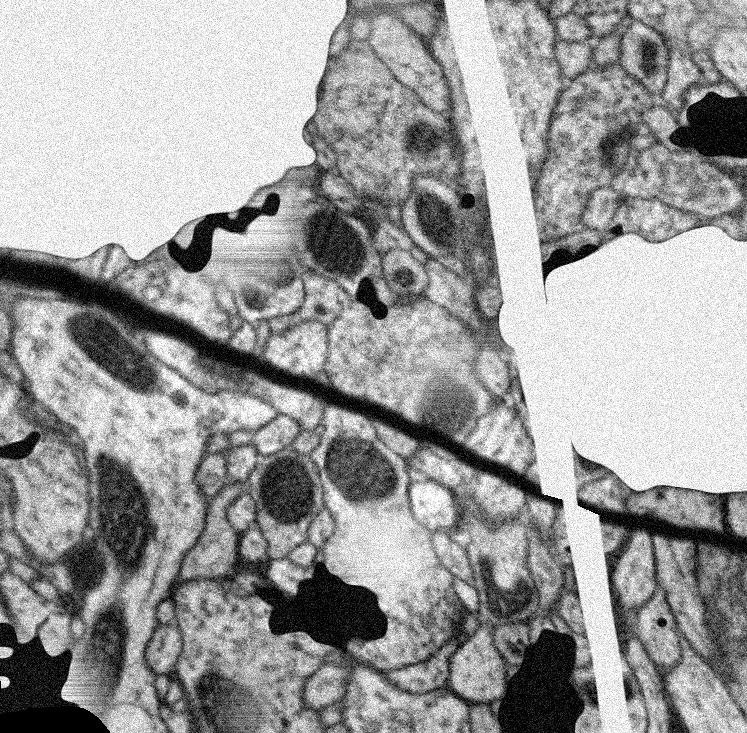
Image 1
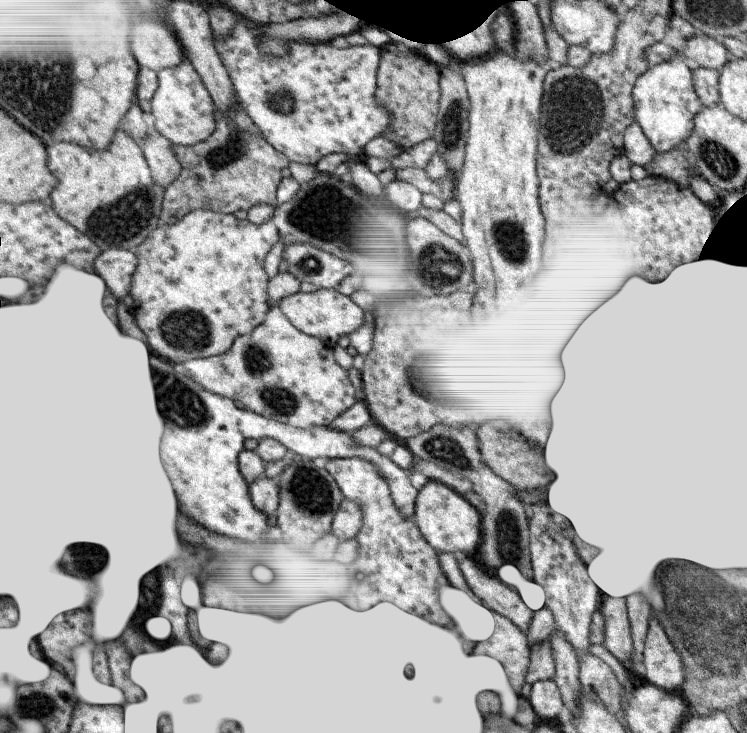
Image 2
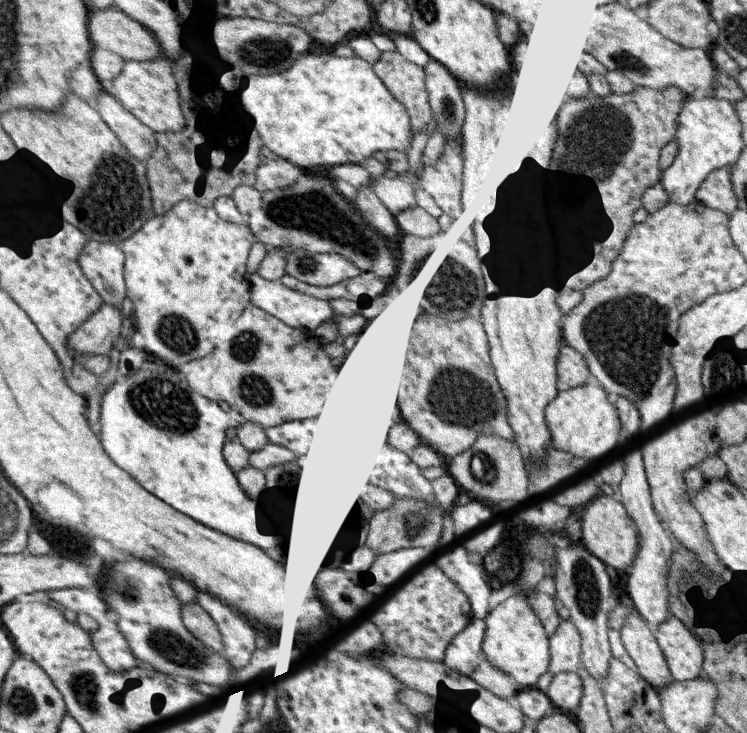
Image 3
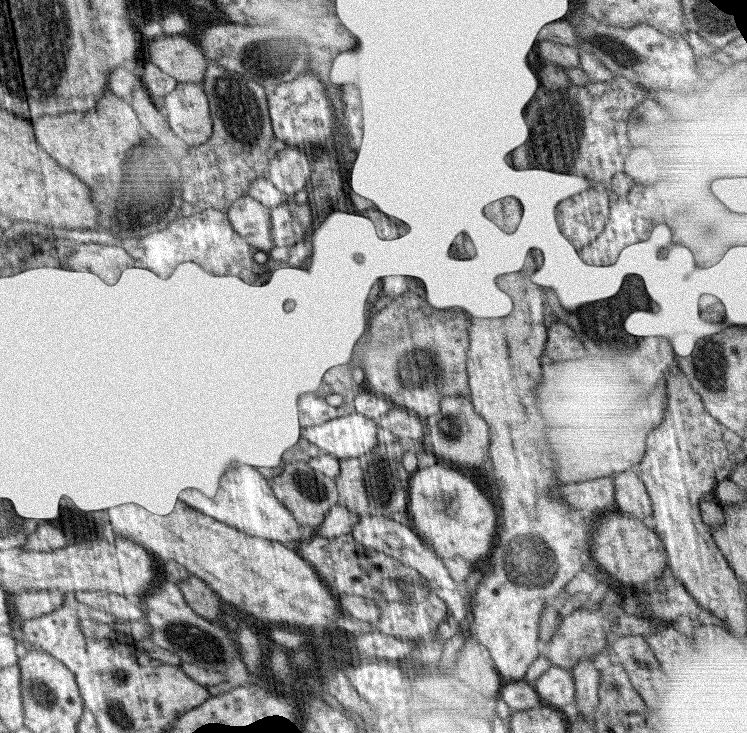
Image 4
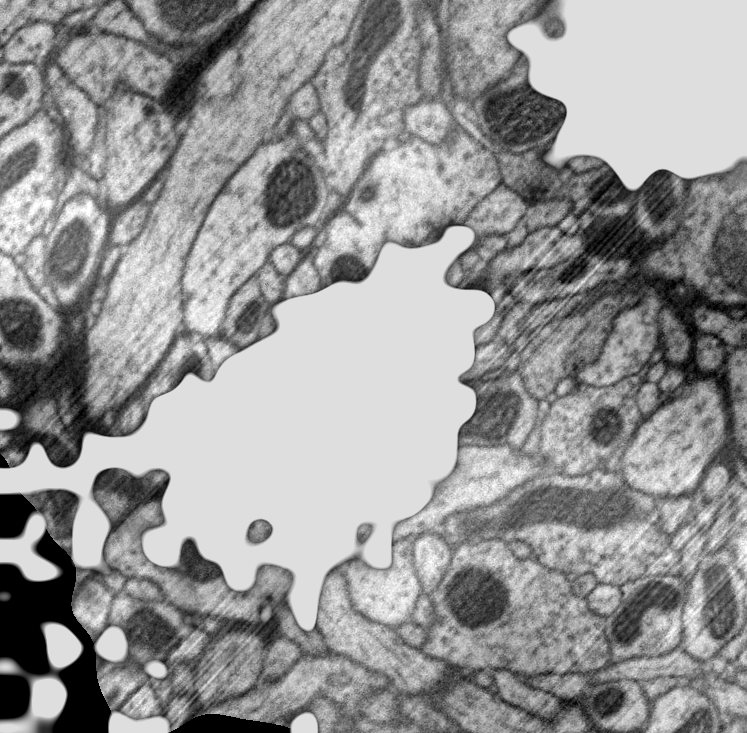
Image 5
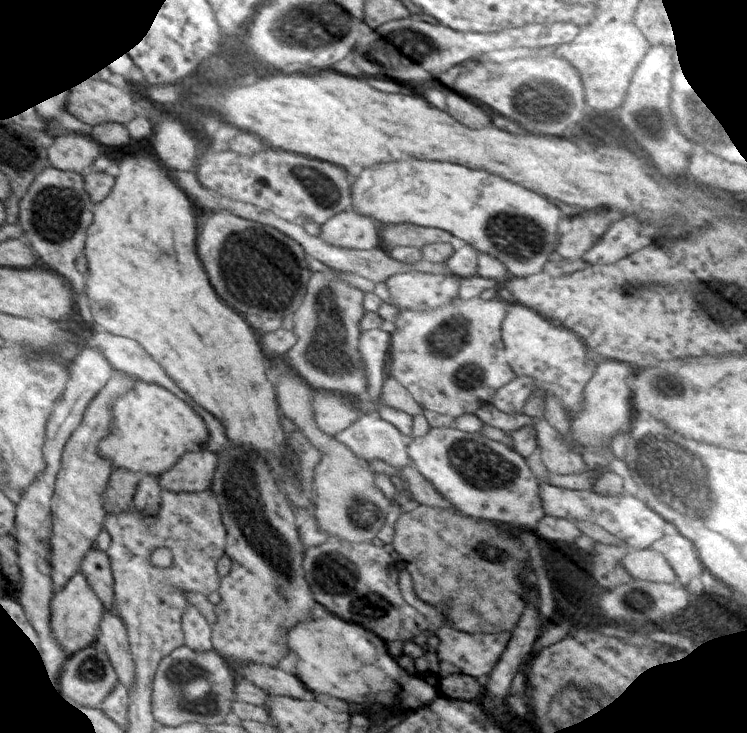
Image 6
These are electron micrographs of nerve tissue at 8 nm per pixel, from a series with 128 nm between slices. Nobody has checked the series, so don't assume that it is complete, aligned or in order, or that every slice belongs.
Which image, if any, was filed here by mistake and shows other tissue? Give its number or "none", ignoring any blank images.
none

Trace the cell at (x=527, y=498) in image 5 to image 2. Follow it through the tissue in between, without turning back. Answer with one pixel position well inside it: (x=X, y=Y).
(x=585, y=111)

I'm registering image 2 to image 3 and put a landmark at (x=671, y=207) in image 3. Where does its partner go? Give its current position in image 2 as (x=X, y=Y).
(x=638, y=181)

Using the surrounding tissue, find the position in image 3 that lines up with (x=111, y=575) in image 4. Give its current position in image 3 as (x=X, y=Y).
(x=95, y=577)

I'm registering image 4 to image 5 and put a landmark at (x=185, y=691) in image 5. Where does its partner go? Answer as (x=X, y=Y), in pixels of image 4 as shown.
(x=663, y=606)

